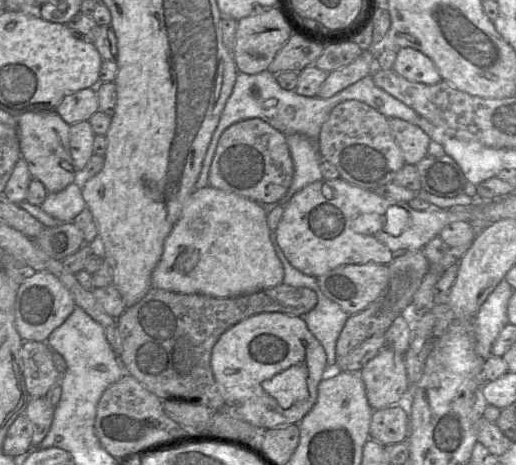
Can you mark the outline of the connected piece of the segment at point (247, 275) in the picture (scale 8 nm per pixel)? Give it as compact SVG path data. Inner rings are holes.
M207 186L189 196L167 236L160 261L151 274L151 288L180 294L201 294L214 298L250 295L283 283L284 269L270 241L267 212L263 205Z

